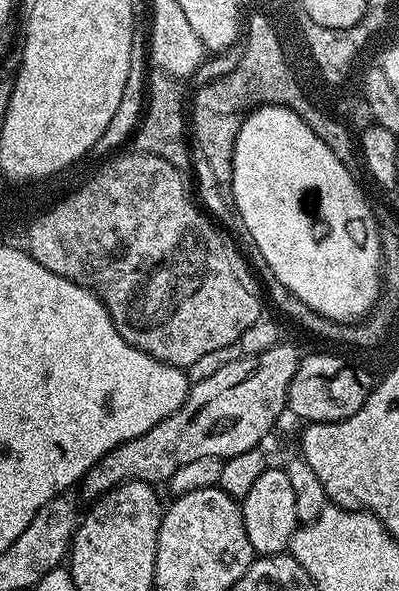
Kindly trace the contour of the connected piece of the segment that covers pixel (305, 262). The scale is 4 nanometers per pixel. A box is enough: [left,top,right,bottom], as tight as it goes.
[233,106,383,324]

